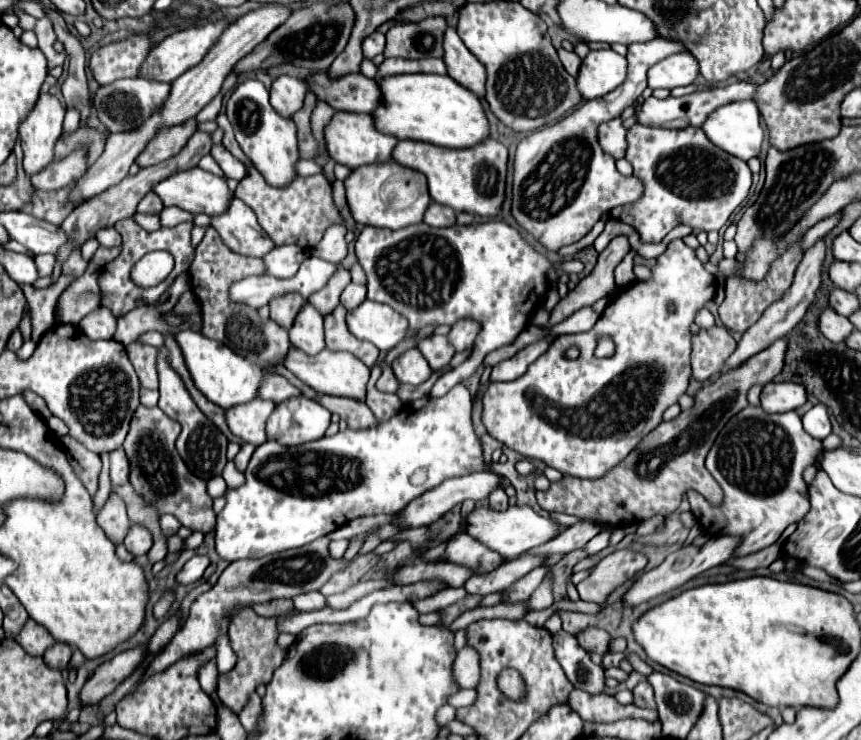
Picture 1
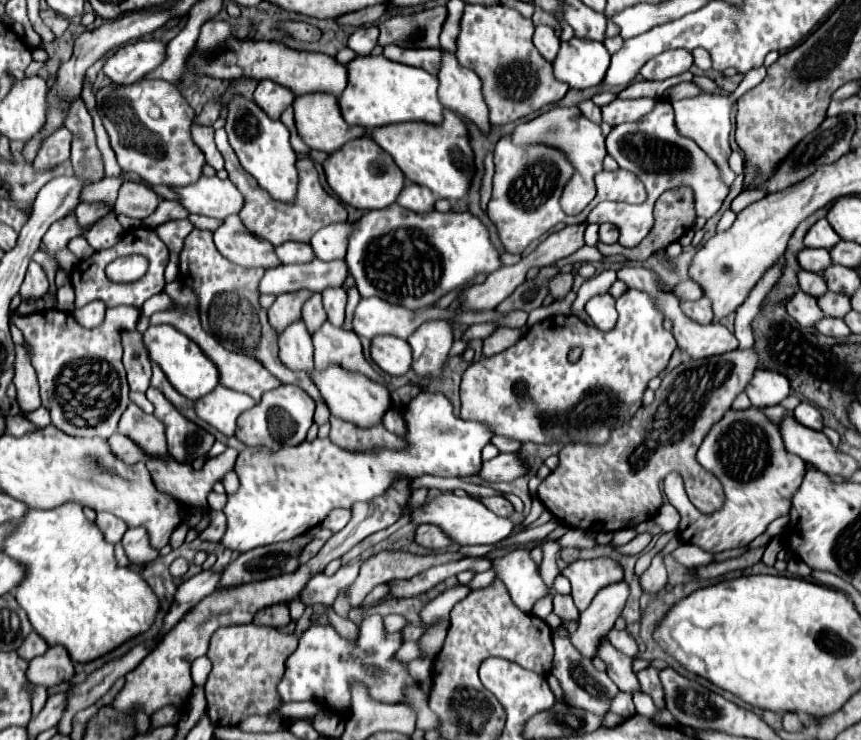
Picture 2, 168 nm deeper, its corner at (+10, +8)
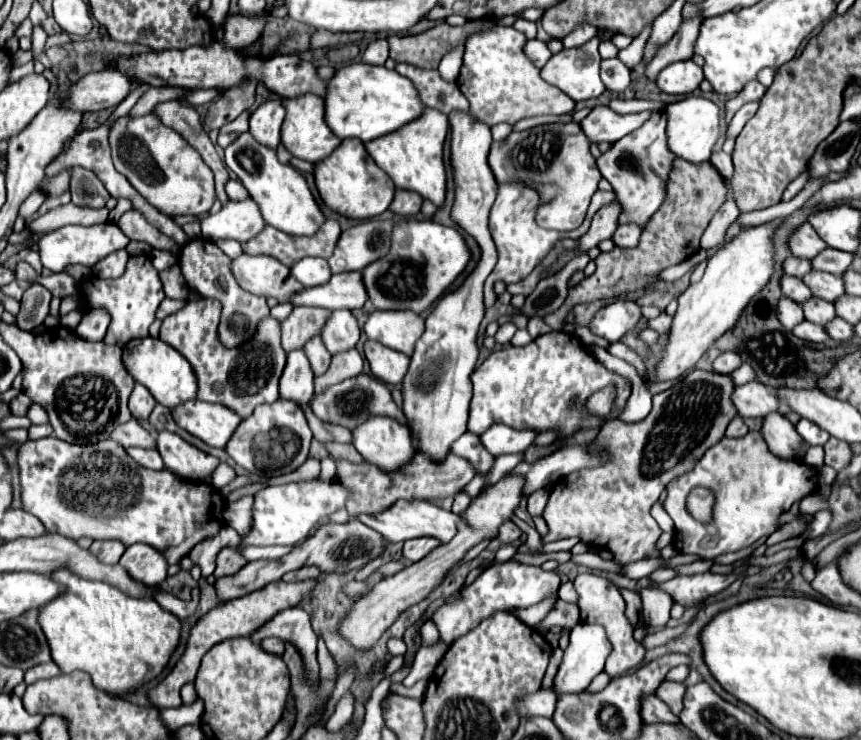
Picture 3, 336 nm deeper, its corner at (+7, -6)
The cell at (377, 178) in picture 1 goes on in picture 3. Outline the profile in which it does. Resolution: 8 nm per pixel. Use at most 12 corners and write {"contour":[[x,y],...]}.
{"contour":[[364,143],[316,163],[322,201],[350,219],[382,215],[392,179]]}

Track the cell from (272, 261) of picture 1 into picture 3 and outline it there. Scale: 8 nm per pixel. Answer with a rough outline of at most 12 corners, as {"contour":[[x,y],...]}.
{"contour":[[300,259],[290,267],[304,287],[332,277],[326,259]]}

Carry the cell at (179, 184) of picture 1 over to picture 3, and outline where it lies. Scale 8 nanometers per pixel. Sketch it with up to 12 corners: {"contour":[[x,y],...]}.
{"contour":[[252,199],[226,201],[200,223],[204,239],[258,235],[264,219]]}

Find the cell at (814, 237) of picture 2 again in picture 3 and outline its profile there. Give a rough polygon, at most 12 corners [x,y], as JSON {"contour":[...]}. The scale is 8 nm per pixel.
{"contour":[[804,223],[790,237],[790,251],[802,259],[828,249],[824,239]]}

